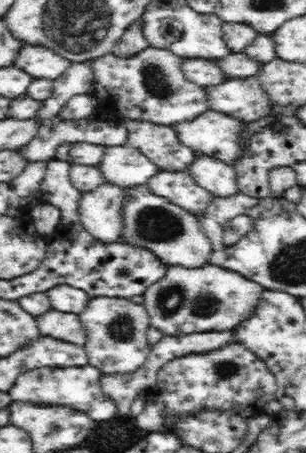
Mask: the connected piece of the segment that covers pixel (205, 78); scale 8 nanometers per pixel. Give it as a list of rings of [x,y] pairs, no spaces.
[[[185,59],[183,71],[191,81],[206,87],[219,86],[234,79],[214,59]]]

